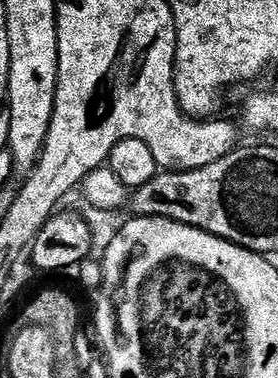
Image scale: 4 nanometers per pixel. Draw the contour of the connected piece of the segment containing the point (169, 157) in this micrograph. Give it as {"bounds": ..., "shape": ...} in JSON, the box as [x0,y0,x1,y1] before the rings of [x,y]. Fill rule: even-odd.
{"bounds":[127,81,240,172],"shape":[[[172,81],[172,82],[171,82],[171,83],[169,83],[169,84],[168,84],[168,86],[127,86],[127,88],[129,88],[129,138],[132,138],[132,139],[133,139],[133,140],[141,140],[141,144],[145,144],[145,145],[146,145],[146,146],[147,146],[147,147],[148,147],[148,148],[149,148],[149,152],[153,152],[153,160],[154,160],[154,161],[155,161],[155,165],[156,165],[156,167],[159,167],[159,168],[162,168],[162,169],[163,169],[163,170],[164,170],[164,171],[167,171],[167,172],[174,172],[174,171],[176,171],[176,170],[196,170],[196,169],[197,169],[197,168],[205,168],[205,164],[213,164],[213,160],[221,160],[221,156],[225,156],[225,155],[226,155],[226,154],[227,154],[227,153],[228,153],[228,152],[230,152],[230,151],[231,151],[231,150],[234,150],[234,149],[236,149],[236,146],[237,146],[237,143],[238,143],[238,142],[239,142],[239,141],[240,141],[240,139],[239,139],[239,140],[238,140],[238,138],[239,138],[239,134],[238,134],[238,132],[237,132],[237,131],[235,131],[235,126],[234,126],[234,124],[233,124],[233,123],[231,123],[231,122],[207,122],[207,121],[211,121],[211,120],[203,120],[203,121],[200,121],[200,119],[199,119],[199,118],[198,118],[198,117],[195,117],[195,116],[192,116],[192,115],[189,115],[189,114],[185,114],[185,113],[183,113],[183,109],[182,109],[182,108],[180,108],[180,107],[179,107],[179,99],[178,99],[178,98],[176,98],[176,97],[175,97],[175,84],[174,84],[174,81]],[[198,126],[199,126],[199,130],[200,130],[200,132],[201,132],[201,133],[203,133],[203,134],[204,134],[204,136],[205,136],[205,137],[207,137],[207,142],[195,142],[195,129],[197,129],[197,128],[198,128]]]}

